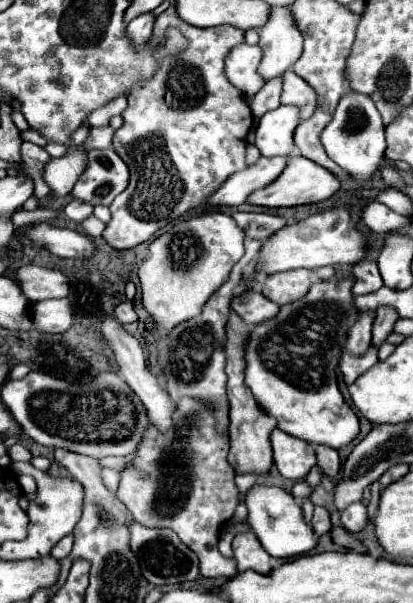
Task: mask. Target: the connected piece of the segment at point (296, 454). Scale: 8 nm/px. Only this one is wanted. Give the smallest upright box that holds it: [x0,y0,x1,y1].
[272,430,316,480]

